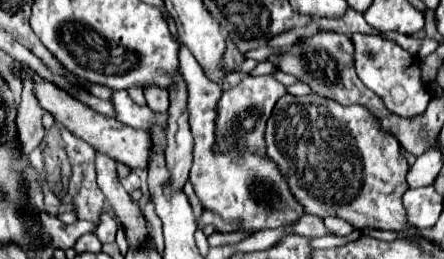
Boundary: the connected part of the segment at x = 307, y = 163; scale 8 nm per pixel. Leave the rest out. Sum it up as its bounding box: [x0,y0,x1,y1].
[265,94,409,230]

